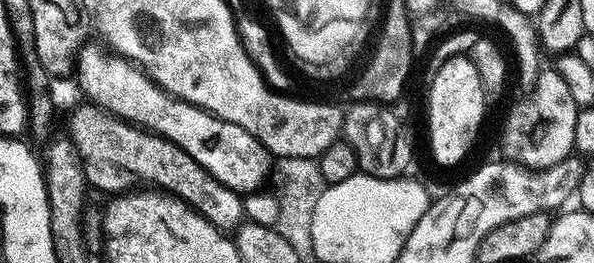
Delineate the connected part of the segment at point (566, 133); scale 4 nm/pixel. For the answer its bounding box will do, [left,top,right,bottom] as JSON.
[501,68,578,170]

